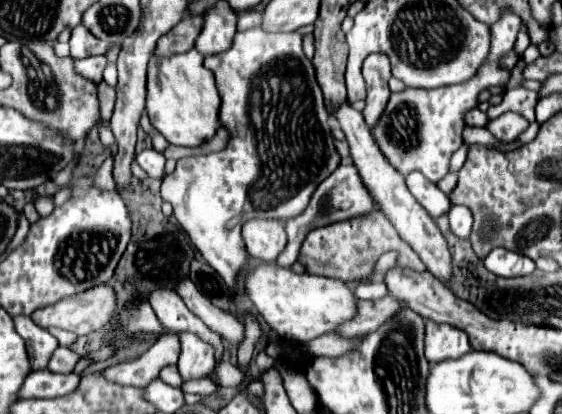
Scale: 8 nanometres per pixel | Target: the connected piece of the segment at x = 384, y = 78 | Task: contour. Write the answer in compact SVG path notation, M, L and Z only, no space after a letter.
M372 53L362 65L362 75L366 81L366 107L362 111L368 125L376 123L376 117L384 111L384 101L388 101L388 79L390 79L390 61L384 53Z

